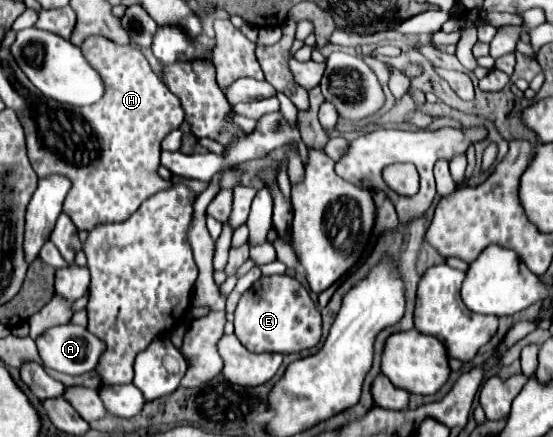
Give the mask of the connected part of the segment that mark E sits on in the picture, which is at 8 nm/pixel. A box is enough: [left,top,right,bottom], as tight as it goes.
[234,275,322,353]

